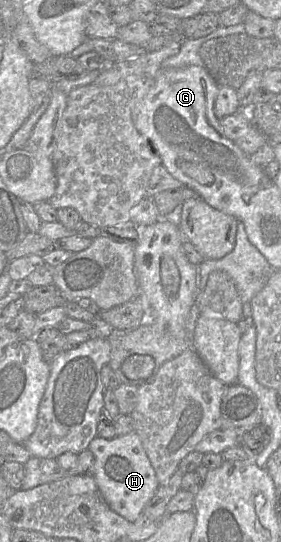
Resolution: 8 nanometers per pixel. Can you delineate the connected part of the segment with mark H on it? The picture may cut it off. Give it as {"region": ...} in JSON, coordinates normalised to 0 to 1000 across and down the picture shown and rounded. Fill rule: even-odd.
{"region":[[[473,795],[402,810],[345,804],[313,828],[338,845],[335,884],[359,915],[402,943],[473,965],[569,897],[495,803]]]}

